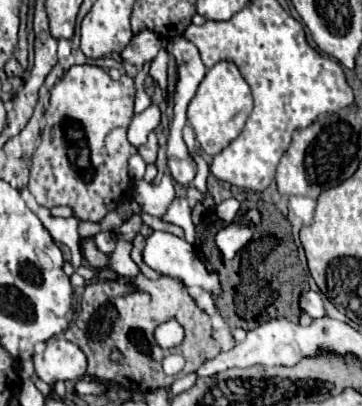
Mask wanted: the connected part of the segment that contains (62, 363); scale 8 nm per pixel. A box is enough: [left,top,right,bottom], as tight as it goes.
[34,337,86,385]

